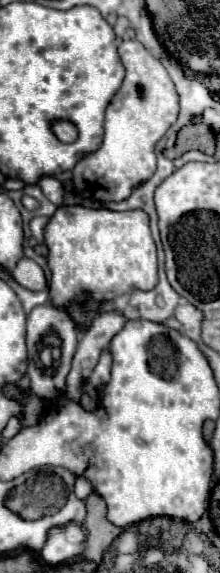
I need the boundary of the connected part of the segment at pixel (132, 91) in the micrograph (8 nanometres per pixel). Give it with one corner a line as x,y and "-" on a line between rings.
138,40
120,42
118,54
126,68
126,78
106,108
104,142
94,154
84,156
72,170
76,192
84,196
90,192
102,202
128,198
140,182
154,174
154,144
178,118
178,94
162,62
154,58

